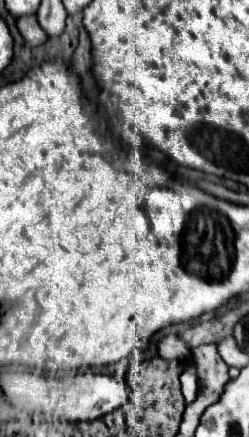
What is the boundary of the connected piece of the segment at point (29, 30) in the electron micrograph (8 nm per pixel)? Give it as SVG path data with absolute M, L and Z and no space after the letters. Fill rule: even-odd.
M36 16L18 18L16 26L18 26L18 32L20 32L20 36L24 38L24 44L26 44L26 46L34 48L34 46L40 46L40 44L46 42L46 34L44 34L44 30L38 26Z

